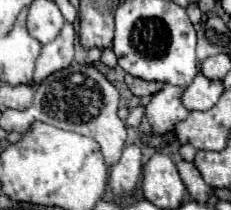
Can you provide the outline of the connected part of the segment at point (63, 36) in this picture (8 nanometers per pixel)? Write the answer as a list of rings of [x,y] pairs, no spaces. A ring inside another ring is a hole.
[[[66,22],[64,28],[60,30],[60,34],[52,42],[42,46],[42,52],[40,52],[38,62],[36,62],[36,72],[34,72],[36,84],[40,80],[44,80],[48,74],[58,72],[62,68],[68,68],[72,64],[74,42],[76,42],[74,26],[70,22]]]

